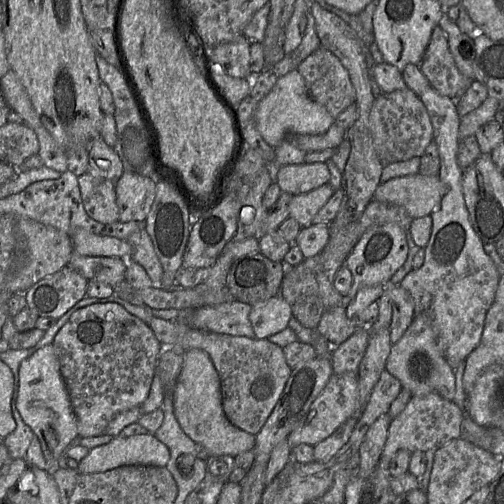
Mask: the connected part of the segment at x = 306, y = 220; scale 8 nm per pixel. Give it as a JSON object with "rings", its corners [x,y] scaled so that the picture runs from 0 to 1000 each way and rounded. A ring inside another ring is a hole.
{"rings":[[[647,363],[613,381],[581,387],[573,407],[573,429],[599,452],[615,448],[621,433],[665,379],[655,363]]]}

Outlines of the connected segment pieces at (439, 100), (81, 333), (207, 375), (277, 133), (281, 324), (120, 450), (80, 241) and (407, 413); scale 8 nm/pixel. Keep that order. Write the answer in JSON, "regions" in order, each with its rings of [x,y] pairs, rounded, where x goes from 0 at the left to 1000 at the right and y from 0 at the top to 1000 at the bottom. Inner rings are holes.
{"regions":[[[[849,173],[831,194],[841,206],[857,244],[859,274],[867,286],[873,312],[871,353],[885,369],[885,383],[877,391],[871,411],[853,427],[857,460],[841,494],[843,514],[839,526],[829,536],[815,538],[792,565],[817,587],[823,601],[823,625],[849,621],[855,627],[857,643],[867,663],[869,685],[891,724],[905,732],[954,679],[962,629],[978,601],[992,546],[976,516],[962,504],[958,480],[944,466],[935,446],[923,407],[917,379],[919,337],[907,321],[915,232],[909,226],[905,202],[873,188],[857,173]]],[[[188,601],[155,613],[115,657],[101,683],[119,720],[157,867],[204,863],[232,821],[280,808],[296,782],[319,700],[317,677],[298,647],[230,601]]],[[[379,692],[365,700],[363,724],[343,776],[343,817],[359,851],[387,879],[403,883],[419,905],[470,905],[504,891],[506,865],[454,837],[440,806],[438,758],[411,700]]],[[[581,139],[556,153],[540,179],[516,200],[506,222],[506,240],[522,276],[546,294],[571,266],[641,266],[655,254],[663,236],[641,208],[613,188],[591,139]]],[[[558,585],[498,607],[494,635],[510,673],[530,673],[563,655],[581,627],[573,603]]],[[[304,861],[230,865],[216,879],[179,891],[153,933],[179,940],[256,923],[329,927],[335,911],[333,887]]],[[[153,454],[141,466],[145,496],[165,508],[212,508],[258,514],[262,486],[248,474],[198,468],[169,454]]],[[[867,780],[817,786],[802,815],[774,841],[770,869],[748,923],[750,931],[770,935],[780,907],[796,891],[815,899],[823,895],[845,899],[851,893],[875,889],[895,873],[913,869],[913,843],[919,827],[917,812],[899,796],[881,792]]]]}

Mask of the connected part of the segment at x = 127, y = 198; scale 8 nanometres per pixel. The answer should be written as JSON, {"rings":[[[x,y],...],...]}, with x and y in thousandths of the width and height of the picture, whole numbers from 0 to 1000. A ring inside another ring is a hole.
{"rings":[[[246,339],[228,361],[236,440],[288,438],[310,383],[310,355]]]}

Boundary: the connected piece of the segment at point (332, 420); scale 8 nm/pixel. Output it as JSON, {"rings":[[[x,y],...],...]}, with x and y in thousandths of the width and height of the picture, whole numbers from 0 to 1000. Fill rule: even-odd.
{"rings":[[[685,740],[659,744],[641,776],[623,794],[609,821],[569,869],[577,891],[595,881],[627,885],[653,867],[706,813],[710,794],[710,742]]]}

